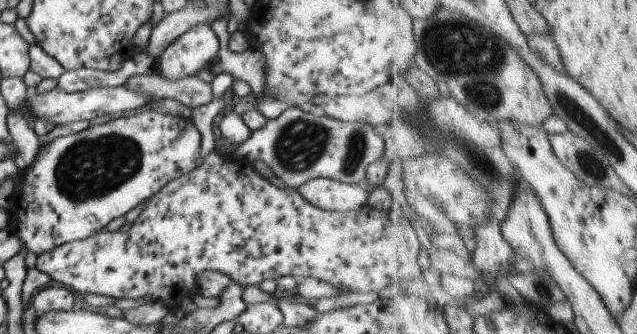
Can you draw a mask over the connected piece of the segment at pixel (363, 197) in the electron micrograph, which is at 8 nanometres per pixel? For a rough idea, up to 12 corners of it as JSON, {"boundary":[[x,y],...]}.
{"boundary":[[326,178],[297,190],[331,212],[356,211],[374,201],[367,185]]}

